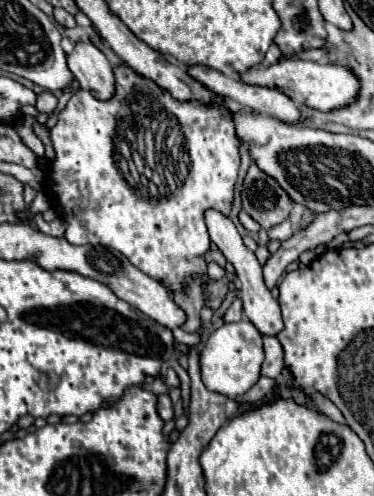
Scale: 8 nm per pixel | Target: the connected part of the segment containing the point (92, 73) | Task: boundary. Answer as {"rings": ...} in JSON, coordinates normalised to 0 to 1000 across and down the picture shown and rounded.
{"rings":[[[209,83],[182,107],[182,139],[219,179],[246,183],[262,200],[294,200],[305,183],[305,147],[278,107],[246,87]]]}

